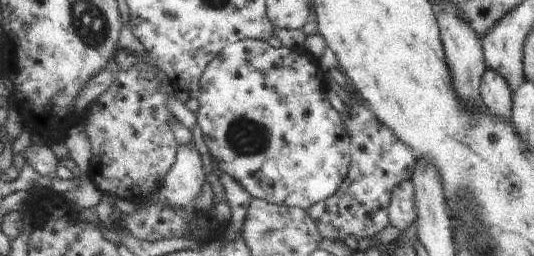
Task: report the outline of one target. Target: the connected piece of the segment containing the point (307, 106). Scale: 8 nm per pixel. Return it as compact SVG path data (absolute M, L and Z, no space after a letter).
M252 38L227 45L227 48L207 65L196 95L199 103L199 109L195 115L197 124L210 155L217 163L218 172L231 175L253 198L266 200L273 204L296 206L305 210L338 193L351 169L351 137L344 125L343 117L330 105L327 90L327 87L322 87L320 67L310 59L310 55L300 55L298 51L292 51L289 47L278 48L276 51L266 41Z

